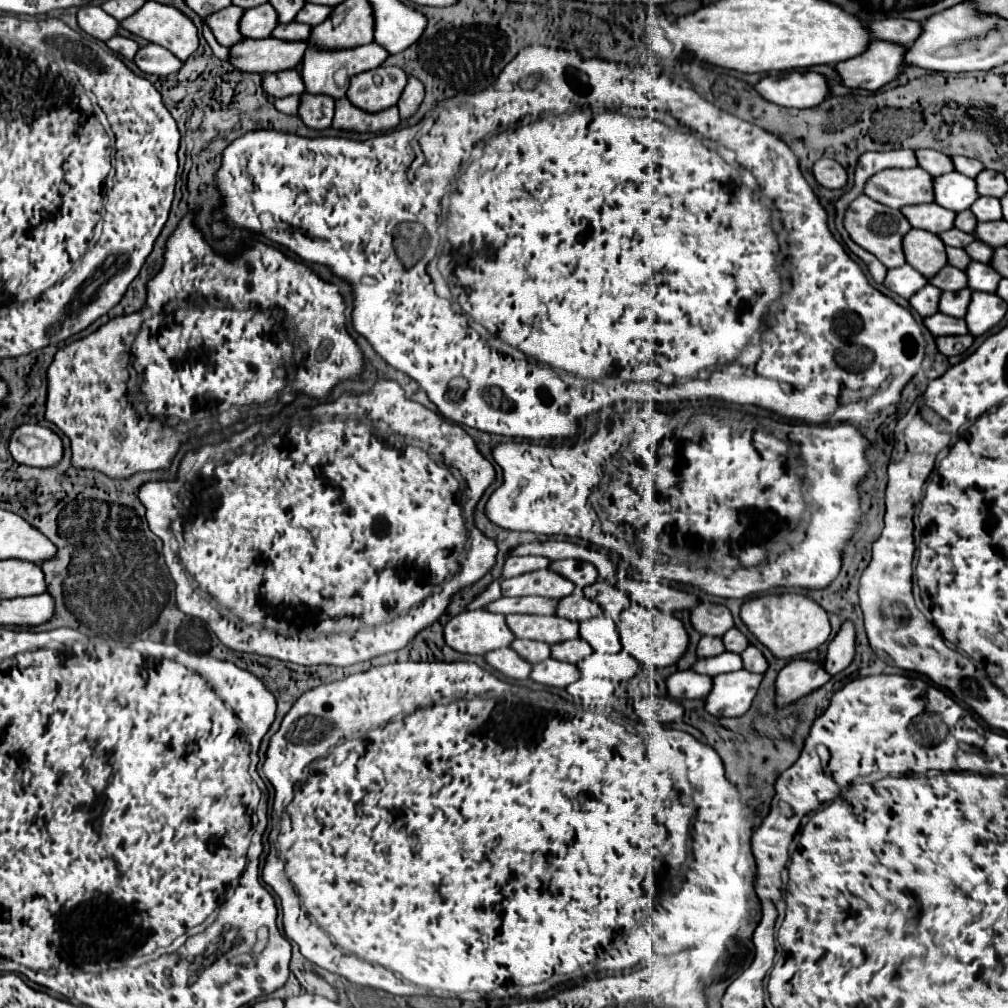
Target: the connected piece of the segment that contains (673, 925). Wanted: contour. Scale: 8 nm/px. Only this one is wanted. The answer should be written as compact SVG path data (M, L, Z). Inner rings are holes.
M406 661L406 663L388 663L388 665L380 665L380 667L372 667L370 671L364 671L364 673L356 673L356 675L350 675L346 679L340 679L340 681L332 681L332 683L322 683L310 691L306 691L296 703L294 707L286 713L286 717L282 719L282 725L280 729L270 737L270 747L266 751L266 761L262 765L262 771L264 775L270 779L270 783L274 785L275 798L274 806L271 816L272 830L269 835L270 852L266 857L266 865L264 865L264 871L262 871L262 879L274 889L274 893L280 897L282 901L282 913L284 913L284 931L288 935L288 939L292 939L298 947L300 947L300 953L312 961L314 965L330 971L330 973L338 973L342 977L346 977L350 983L356 983L356 985L362 985L362 987L376 987L376 989L382 989L386 993L390 993L396 996L415 996L415 995L428 995L438 996L440 998L459 998L462 1000L478 1001L485 999L501 999L506 1000L508 997L520 997L520 998L535 998L537 995L543 994L550 988L555 988L556 985L560 985L561 982L576 981L582 978L586 978L590 973L604 973L604 971L622 971L625 969L634 968L637 965L645 965L645 957L649 950L658 953L658 955L672 955L672 953L680 953L684 949L690 949L701 942L705 943L704 949L706 951L706 957L710 955L710 959L706 963L710 963L708 967L702 968L714 968L714 964L718 963L718 959L722 957L722 953L726 951L726 939L728 939L728 933L732 933L732 951L730 951L730 961L726 961L728 965L726 967L720 967L716 979L718 981L732 981L736 975L740 975L752 953L754 953L754 947L752 947L752 933L756 929L756 925L760 923L760 901L758 901L758 895L756 895L756 889L754 889L754 881L756 881L756 863L754 855L751 850L751 837L755 831L750 827L750 821L748 821L748 813L746 813L746 807L744 807L744 801L742 801L742 793L738 793L736 785L732 785L726 777L726 769L724 769L724 761L722 757L718 755L718 751L714 747L710 747L708 743L700 743L698 739L694 739L690 733L684 733L684 731L675 730L666 726L666 724L660 722L651 723L638 723L636 725L637 733L641 736L638 737L636 733L628 733L624 725L612 721L610 717L606 715L600 715L600 713L592 713L592 711L578 711L574 707L574 703L562 699L560 695L556 693L550 693L546 689L540 689L540 691L534 691L530 687L515 687L509 685L506 681L494 677L492 673L488 673L486 669L482 669L480 665L472 663L472 661L454 661L454 663L448 663L448 661ZM444 695L474 695L472 699L460 699L460 701L450 701L452 697L444 699ZM354 733L364 733L362 739L348 739L352 737ZM686 775L688 775L688 781L698 787L698 791L694 791L694 801L692 801L692 789L686 789ZM694 805L696 805L696 823L694 823L694 833L692 833L692 845L690 848L690 861L688 863L688 871L682 879L682 869L684 869L684 863L688 859L688 837L690 837L690 821L694 819ZM312 915L316 919L316 923L330 935L326 937L326 933L322 933L322 929L318 929L318 925L314 925L314 921L310 921Z

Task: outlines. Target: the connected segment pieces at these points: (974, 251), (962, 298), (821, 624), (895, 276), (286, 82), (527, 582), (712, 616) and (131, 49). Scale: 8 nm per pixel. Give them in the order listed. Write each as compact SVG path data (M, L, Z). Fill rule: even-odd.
M982 241L970 243L970 245L966 247L966 253L970 253L970 257L972 257L974 261L986 261L986 263L990 263L990 257L994 257L994 249L992 249L990 245L982 243ZM982 257L986 257L986 259L982 259Z
M960 289L960 291L944 291L940 297L940 311L950 317L966 317L968 305L970 305L972 291Z
M766 593L752 597L742 605L740 617L758 637L758 641L764 643L778 659L794 659L806 651L818 649L830 637L828 613L818 603L814 603L812 597L802 593Z
M902 265L902 267L890 269L888 275L886 275L886 281L884 281L884 285L892 293L896 293L896 295L900 295L904 299L910 299L926 283L928 283L928 279L922 273L918 273L914 267L910 267L910 265Z
M286 69L282 73L270 73L262 79L262 87L270 97L290 97L304 91L302 77L296 69Z
M552 569L542 571L530 571L522 573L512 579L502 579L502 595L506 597L524 597L524 595L542 595L552 599L568 597L574 589L570 581L566 581L562 575L554 573Z
M698 603L690 615L690 621L694 625L694 629L702 635L714 635L714 637L722 637L728 629L734 627L734 617L728 611L728 607L724 605L716 605L716 603Z
M122 35L112 37L110 41L106 41L106 45L108 45L114 53L118 53L118 55L130 59L130 61L136 57L136 53L138 53L138 49L140 49L140 45L138 45L134 39L128 39L128 37L122 37Z

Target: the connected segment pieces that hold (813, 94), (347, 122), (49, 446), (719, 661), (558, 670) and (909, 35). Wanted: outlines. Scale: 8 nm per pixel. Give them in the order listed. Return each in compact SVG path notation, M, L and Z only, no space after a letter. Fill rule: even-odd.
M784 71L764 77L756 85L756 91L770 103L806 109L816 107L830 97L830 83L816 71Z
M346 97L336 101L336 115L332 125L336 129L346 129L346 131L384 131L396 127L400 121L398 117L398 107L382 109L382 113L366 113L364 109L358 109L356 105L350 105Z
M20 425L10 439L10 453L12 453L14 461L18 461L22 465L48 469L48 467L58 465L58 461L62 461L64 447L62 447L62 439L52 429L40 427L40 425ZM22 435L34 435L34 437L42 439L44 445L36 447L36 449L26 449L18 441Z
M724 651L722 655L718 657L710 657L710 659L698 659L696 665L692 667L696 673L704 673L704 675L710 675L710 677L716 677L720 673L726 673L726 671L738 671L742 669L744 663L742 663L742 657L736 653L730 653L730 651Z
M546 659L542 663L536 663L530 677L536 683L542 685L550 685L550 687L568 687L570 683L580 679L578 667L566 661L558 661L558 659Z
M884 19L870 23L870 29L876 39L896 41L900 45L912 45L922 29L922 23L910 19Z

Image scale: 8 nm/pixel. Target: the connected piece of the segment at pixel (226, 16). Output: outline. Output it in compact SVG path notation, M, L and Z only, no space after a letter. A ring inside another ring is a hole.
M230 5L228 9L212 13L204 21L212 27L216 41L224 47L230 47L230 45L236 45L238 41L244 41L242 33L238 33L238 21L242 19L242 13L244 13L242 9L238 9L236 5Z

